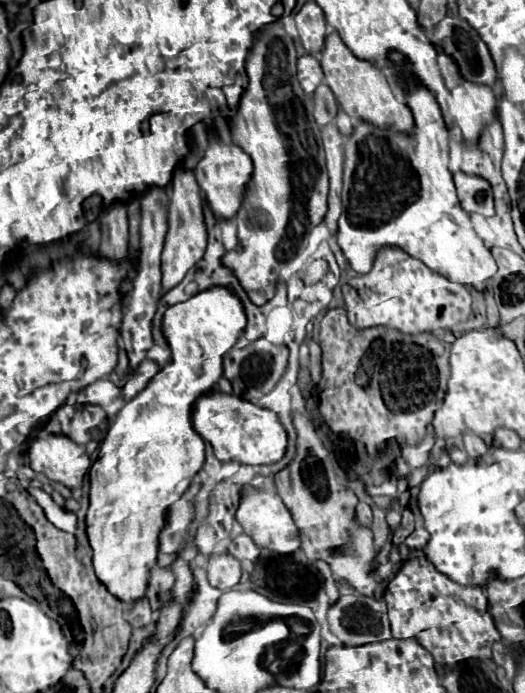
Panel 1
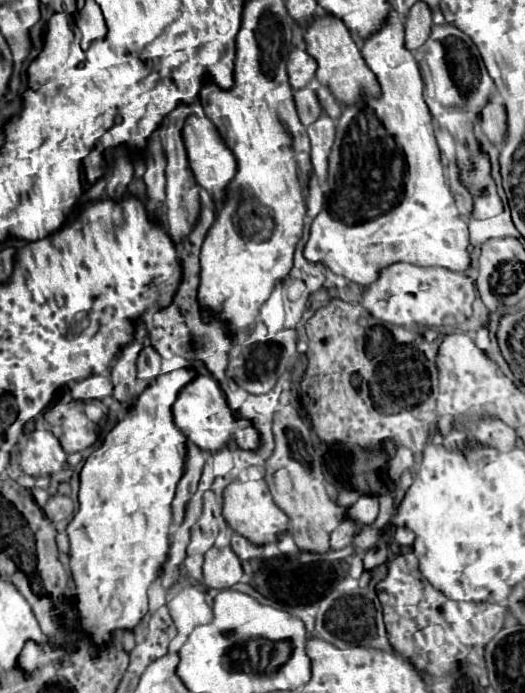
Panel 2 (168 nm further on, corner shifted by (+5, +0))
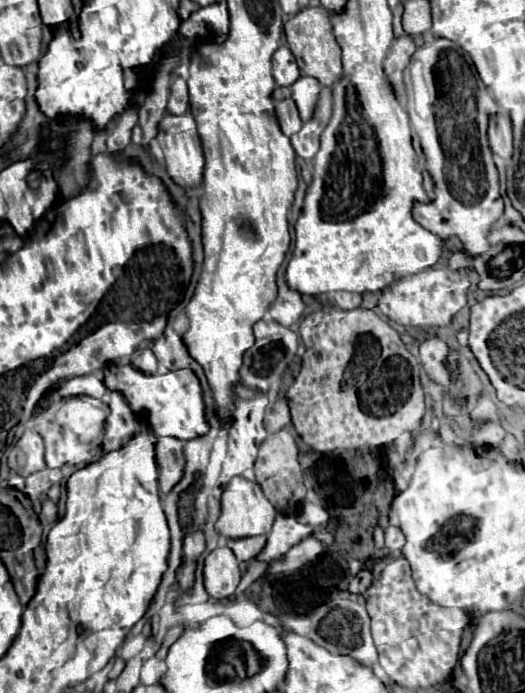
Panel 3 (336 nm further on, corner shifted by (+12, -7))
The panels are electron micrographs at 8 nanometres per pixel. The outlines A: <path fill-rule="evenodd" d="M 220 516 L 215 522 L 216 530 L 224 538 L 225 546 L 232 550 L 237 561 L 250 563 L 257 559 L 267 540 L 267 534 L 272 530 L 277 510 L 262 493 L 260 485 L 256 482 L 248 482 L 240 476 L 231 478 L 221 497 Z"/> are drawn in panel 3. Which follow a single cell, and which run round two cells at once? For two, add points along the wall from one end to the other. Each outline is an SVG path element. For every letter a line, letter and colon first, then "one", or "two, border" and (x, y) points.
A: two, border (265, 536), (254, 535), (250, 537), (227, 538), (225, 540)

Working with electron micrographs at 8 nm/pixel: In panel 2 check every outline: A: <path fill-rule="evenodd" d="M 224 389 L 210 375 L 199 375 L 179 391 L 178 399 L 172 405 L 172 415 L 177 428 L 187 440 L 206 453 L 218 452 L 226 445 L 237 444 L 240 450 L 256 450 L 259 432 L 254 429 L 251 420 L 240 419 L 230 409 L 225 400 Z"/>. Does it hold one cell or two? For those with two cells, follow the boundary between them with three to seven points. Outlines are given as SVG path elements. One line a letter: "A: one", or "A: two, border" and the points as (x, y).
A: one

